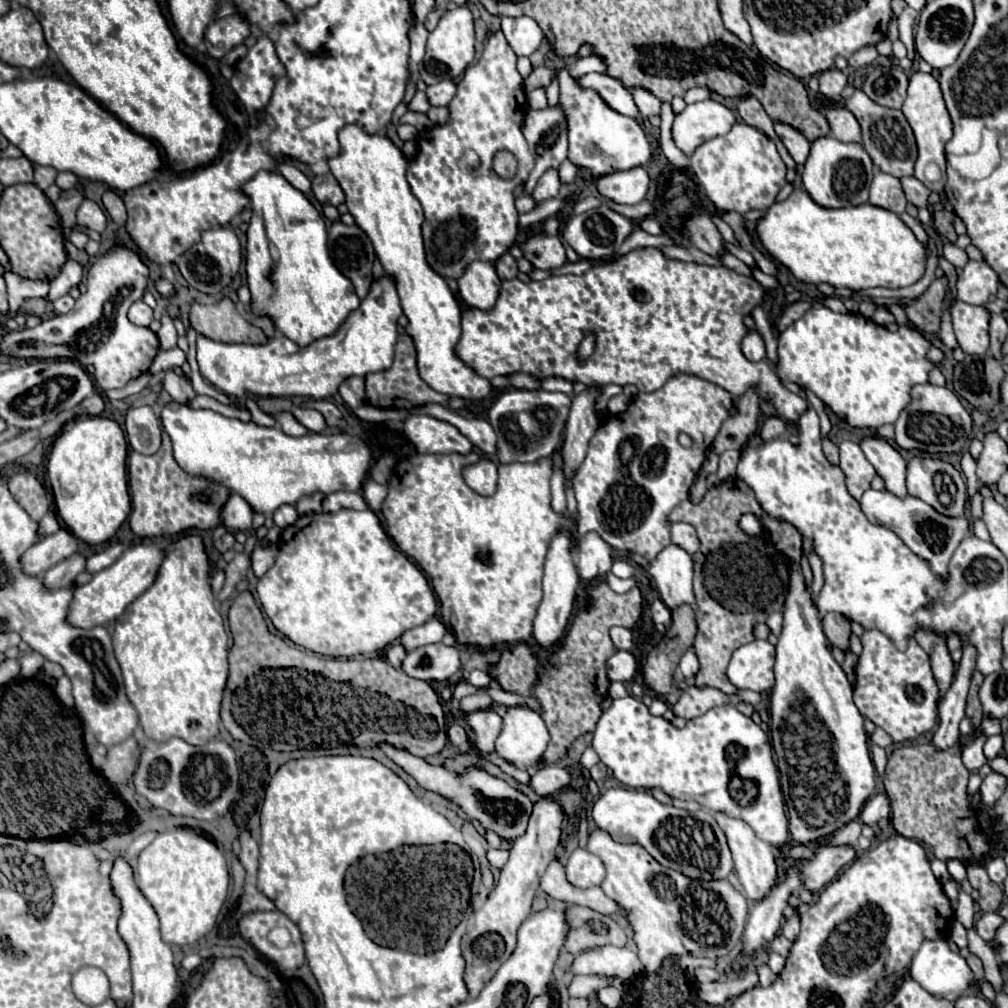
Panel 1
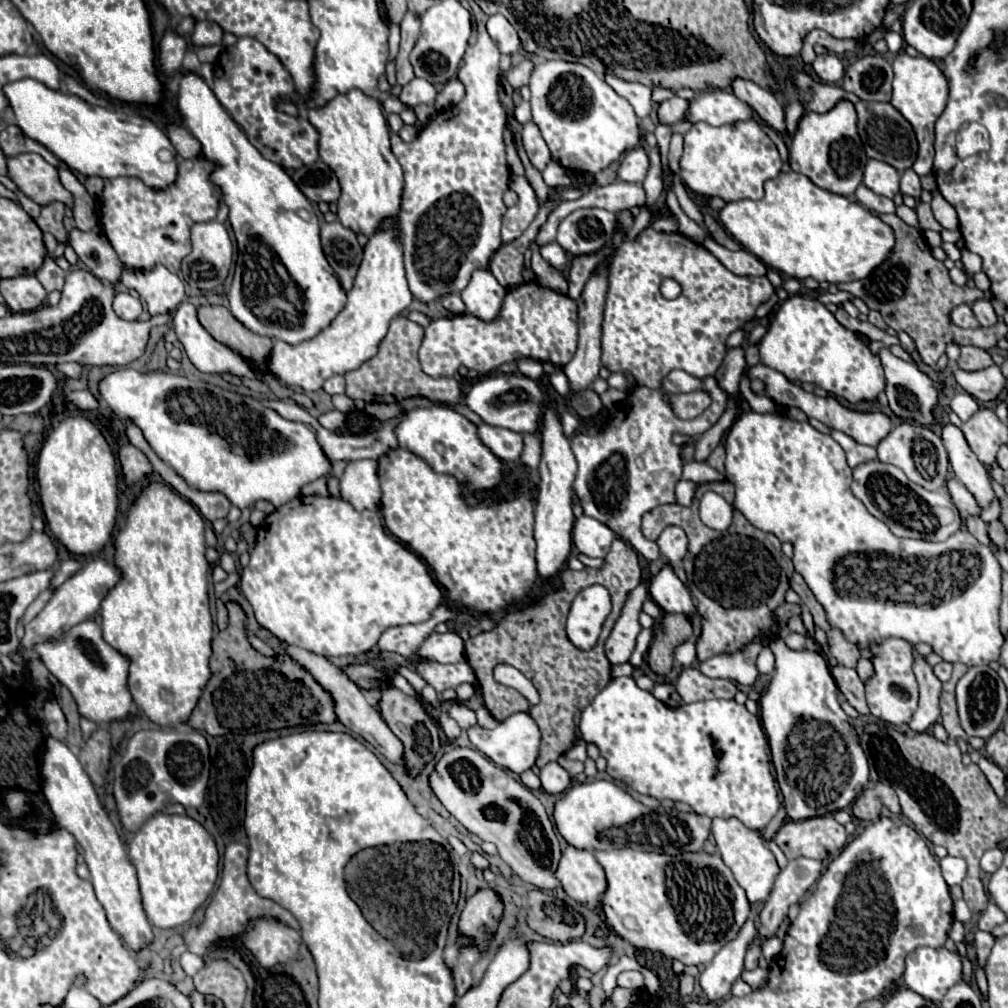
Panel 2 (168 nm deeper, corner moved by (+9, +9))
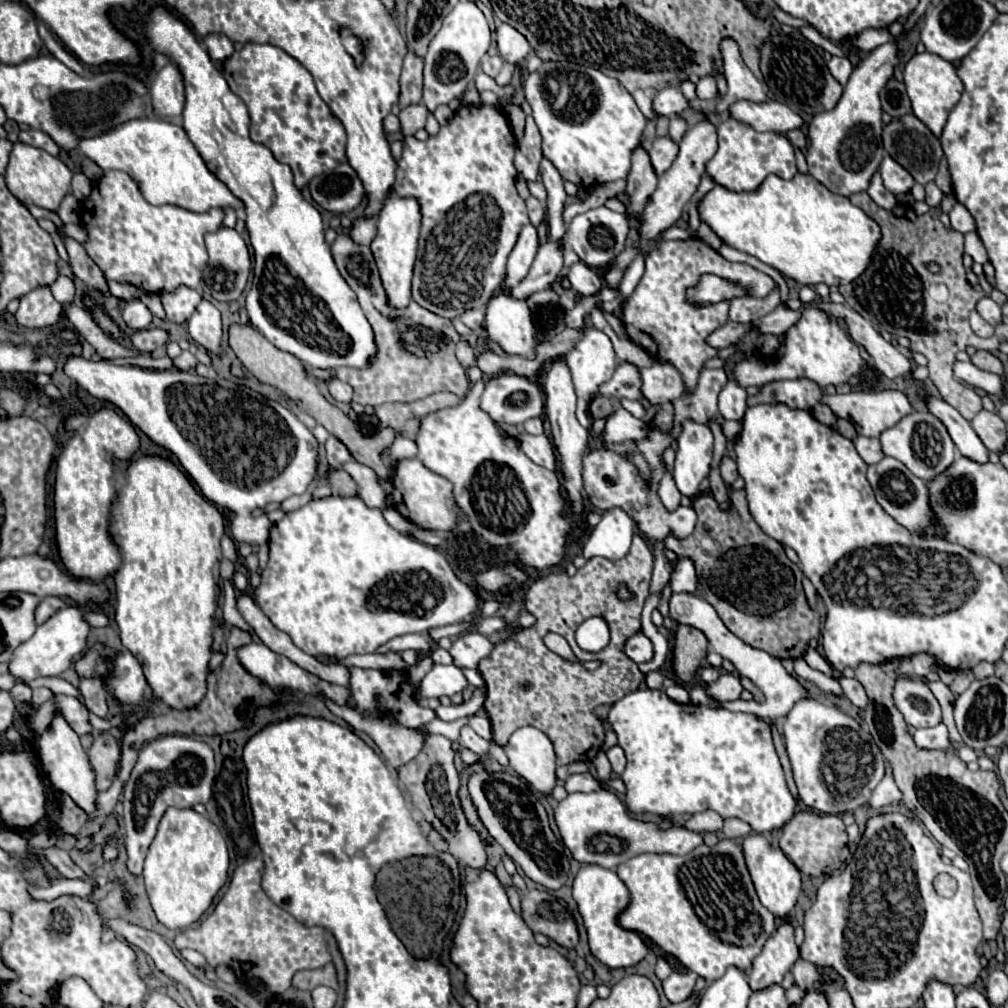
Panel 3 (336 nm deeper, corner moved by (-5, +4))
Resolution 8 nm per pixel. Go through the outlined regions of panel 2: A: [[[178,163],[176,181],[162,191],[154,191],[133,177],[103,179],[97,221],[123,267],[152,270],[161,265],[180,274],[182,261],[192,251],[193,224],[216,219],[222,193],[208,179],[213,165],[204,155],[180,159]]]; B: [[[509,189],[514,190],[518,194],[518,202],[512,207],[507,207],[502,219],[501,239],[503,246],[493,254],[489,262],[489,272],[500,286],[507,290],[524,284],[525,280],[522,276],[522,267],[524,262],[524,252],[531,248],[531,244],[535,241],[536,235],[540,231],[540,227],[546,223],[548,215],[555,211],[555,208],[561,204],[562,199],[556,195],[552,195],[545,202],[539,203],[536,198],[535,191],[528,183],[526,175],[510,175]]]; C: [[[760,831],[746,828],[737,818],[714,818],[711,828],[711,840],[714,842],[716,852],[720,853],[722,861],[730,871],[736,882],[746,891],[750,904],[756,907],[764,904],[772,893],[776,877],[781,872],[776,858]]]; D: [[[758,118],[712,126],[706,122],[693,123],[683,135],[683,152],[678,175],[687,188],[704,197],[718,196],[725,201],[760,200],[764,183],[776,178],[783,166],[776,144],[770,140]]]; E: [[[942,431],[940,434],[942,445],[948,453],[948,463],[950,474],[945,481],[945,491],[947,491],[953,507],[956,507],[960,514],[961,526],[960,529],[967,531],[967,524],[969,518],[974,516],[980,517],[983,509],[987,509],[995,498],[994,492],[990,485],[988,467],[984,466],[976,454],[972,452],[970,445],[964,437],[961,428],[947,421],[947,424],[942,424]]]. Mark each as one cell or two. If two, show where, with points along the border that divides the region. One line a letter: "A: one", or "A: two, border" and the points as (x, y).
A: one
B: two, border (540, 203), (533, 219), (522, 233), (510, 243), (503, 244)
C: one
D: one
E: two, border (951, 475), (969, 491), (982, 509)

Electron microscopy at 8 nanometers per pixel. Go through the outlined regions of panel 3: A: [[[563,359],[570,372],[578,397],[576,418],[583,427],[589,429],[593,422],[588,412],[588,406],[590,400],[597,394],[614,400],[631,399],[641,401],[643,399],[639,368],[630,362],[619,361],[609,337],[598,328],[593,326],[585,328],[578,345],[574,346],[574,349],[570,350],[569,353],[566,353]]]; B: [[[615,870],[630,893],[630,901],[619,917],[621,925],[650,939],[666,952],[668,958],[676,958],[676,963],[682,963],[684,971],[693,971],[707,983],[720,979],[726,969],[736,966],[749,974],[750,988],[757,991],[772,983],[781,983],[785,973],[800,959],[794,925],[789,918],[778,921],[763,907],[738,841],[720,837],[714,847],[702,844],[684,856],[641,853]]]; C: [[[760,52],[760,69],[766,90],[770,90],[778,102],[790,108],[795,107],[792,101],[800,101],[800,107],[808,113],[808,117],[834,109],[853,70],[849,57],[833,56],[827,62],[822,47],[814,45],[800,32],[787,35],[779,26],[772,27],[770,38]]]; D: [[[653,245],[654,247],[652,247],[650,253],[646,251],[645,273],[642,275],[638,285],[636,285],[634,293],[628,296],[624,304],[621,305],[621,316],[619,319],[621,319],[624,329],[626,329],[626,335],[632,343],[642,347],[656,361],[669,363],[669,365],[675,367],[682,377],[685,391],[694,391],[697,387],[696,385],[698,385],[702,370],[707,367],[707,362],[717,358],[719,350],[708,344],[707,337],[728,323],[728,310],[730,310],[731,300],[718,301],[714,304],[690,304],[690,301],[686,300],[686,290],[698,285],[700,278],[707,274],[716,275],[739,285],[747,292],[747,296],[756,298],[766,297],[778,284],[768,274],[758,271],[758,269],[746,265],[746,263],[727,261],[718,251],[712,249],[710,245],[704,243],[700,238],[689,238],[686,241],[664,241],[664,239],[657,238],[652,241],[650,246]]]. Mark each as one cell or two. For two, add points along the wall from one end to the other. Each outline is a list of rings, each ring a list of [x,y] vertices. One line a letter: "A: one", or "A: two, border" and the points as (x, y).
A: two, border (620, 362), (616, 365), (612, 375), (598, 387), (599, 393)
B: two, border (778, 921), (774, 932), (764, 942), (761, 951), (751, 961), (751, 967), (748, 972)
C: two, border (827, 62), (826, 66), (829, 72), (843, 85)
D: one

